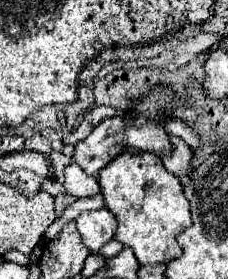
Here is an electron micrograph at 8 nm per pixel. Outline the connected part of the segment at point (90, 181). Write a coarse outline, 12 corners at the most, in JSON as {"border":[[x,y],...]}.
{"border":[[77,163],[65,169],[65,189],[75,197],[101,191],[97,177]]}

